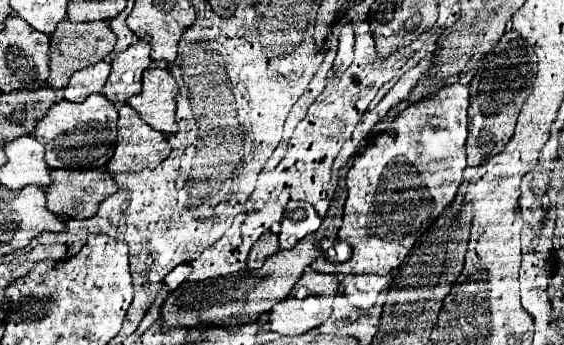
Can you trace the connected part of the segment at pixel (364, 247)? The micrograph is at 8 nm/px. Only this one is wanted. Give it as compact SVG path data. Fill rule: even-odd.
M453 84L453 86L445 86L441 88L435 96L429 96L425 98L423 102L417 102L415 106L407 108L403 116L399 116L393 126L395 126L395 136L389 136L389 134L379 134L377 138L371 138L371 142L367 144L367 150L363 150L363 154L359 154L359 158L355 158L355 164L353 168L349 170L347 174L347 202L345 202L345 216L343 216L343 226L339 230L339 238L349 242L351 244L351 250L353 250L353 256L347 260L347 262L341 262L341 264L333 264L329 260L321 262L317 260L315 266L311 264L311 268L315 268L317 272L329 272L329 274L379 274L379 276L385 276L389 274L393 268L397 268L405 256L409 254L411 246L415 244L415 240L427 230L427 226L431 226L431 222L453 202L455 194L457 194L457 188L461 186L461 180L463 180L463 170L467 168L467 162L465 162L465 140L467 140L467 108L469 108L469 90L467 86L463 84Z

